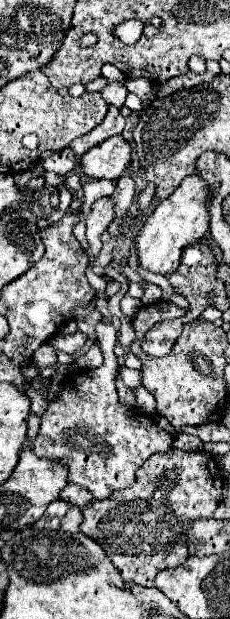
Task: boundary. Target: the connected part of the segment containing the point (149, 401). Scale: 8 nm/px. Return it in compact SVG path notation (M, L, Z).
M143 386L135 388L135 396L137 396L137 408L141 408L145 414L149 414L151 418L157 418L157 410L155 410L155 398L151 392L147 392Z

